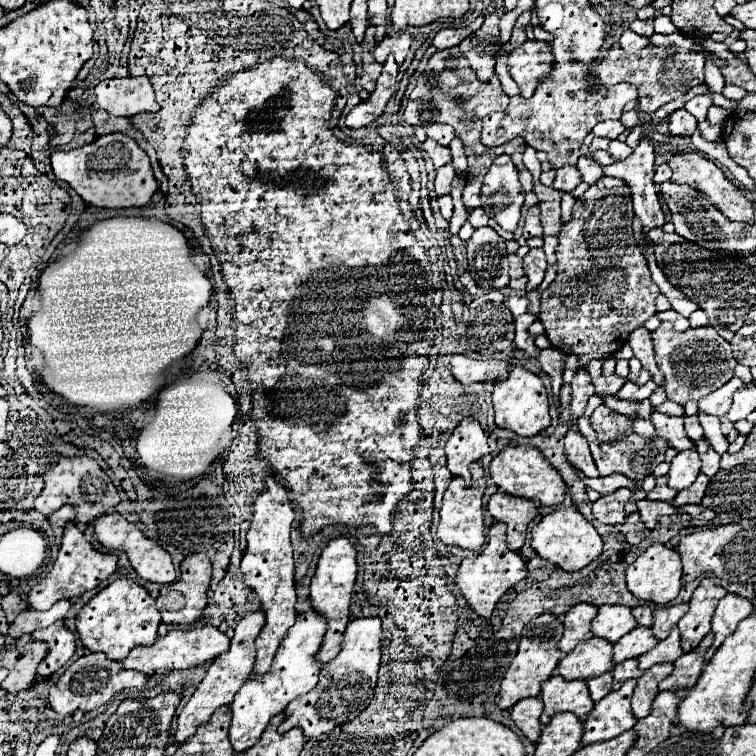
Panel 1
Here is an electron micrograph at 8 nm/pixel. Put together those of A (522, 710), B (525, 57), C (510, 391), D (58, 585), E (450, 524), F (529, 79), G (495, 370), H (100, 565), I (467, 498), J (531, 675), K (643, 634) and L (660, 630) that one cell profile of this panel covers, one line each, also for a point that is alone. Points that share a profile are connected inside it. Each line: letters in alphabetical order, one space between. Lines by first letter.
A
B F
C
D H
E I
G
J
K
L

